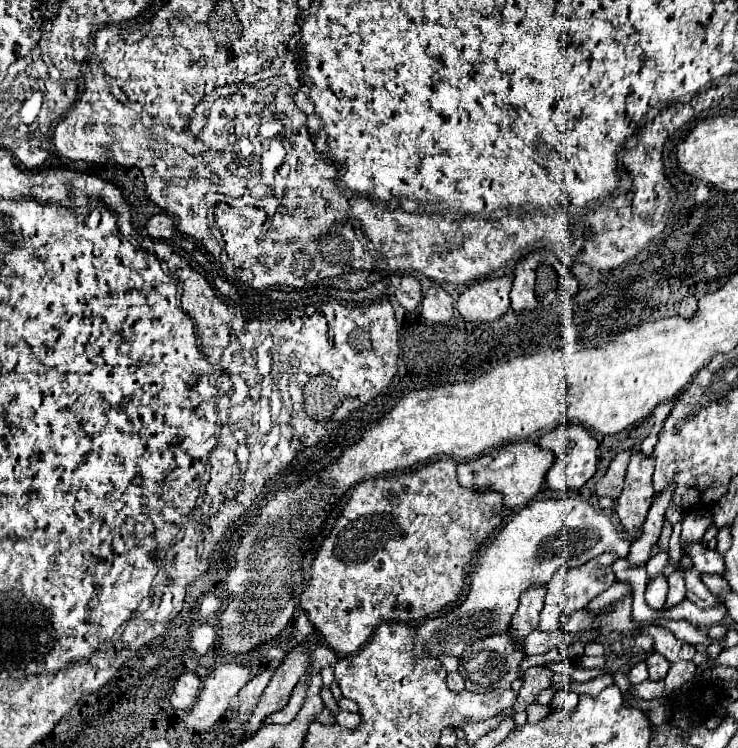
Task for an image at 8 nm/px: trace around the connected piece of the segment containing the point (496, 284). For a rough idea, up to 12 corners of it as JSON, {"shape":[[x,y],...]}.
{"shape":[[513,275],[466,286],[458,312],[468,322],[498,320],[510,308]]}

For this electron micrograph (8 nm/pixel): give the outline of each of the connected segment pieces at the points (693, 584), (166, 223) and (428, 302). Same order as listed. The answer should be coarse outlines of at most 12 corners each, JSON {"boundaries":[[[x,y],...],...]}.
{"boundaries":[[[686,570],[686,598],[708,608],[716,604],[700,572]],[[166,214],[148,220],[146,230],[152,238],[174,240],[174,220]],[[440,284],[430,286],[420,314],[428,322],[448,322],[452,296]]]}

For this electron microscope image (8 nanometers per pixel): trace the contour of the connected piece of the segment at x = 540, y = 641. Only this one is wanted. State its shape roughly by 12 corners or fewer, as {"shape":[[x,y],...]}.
{"shape":[[534,630],[522,646],[528,656],[546,654],[576,634]]}

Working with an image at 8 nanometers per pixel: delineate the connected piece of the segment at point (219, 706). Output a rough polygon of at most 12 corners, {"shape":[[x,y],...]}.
{"shape":[[222,664],[180,716],[202,732],[226,712],[250,678],[250,666]]}

